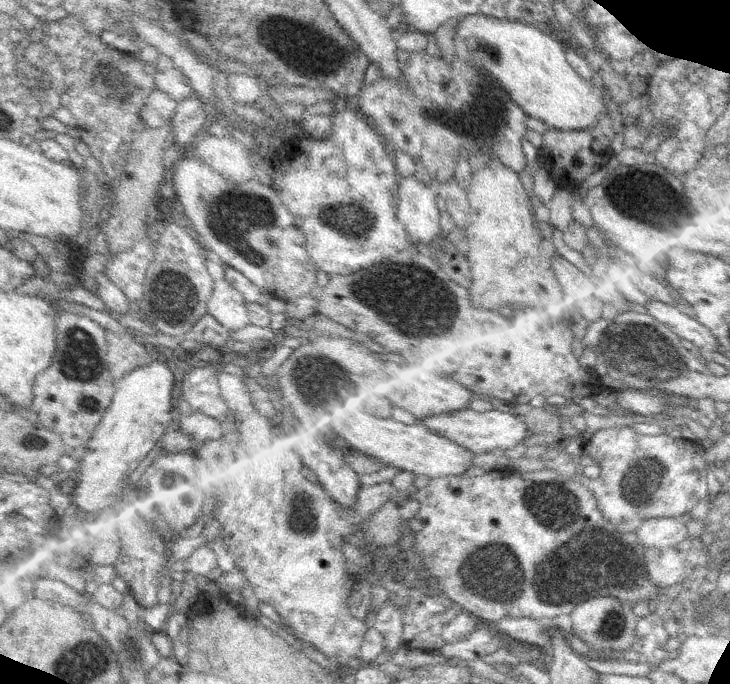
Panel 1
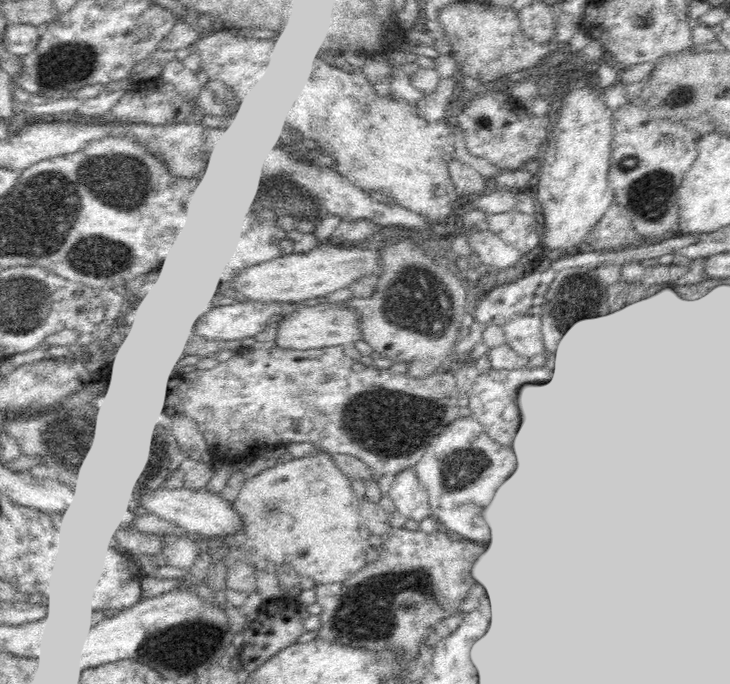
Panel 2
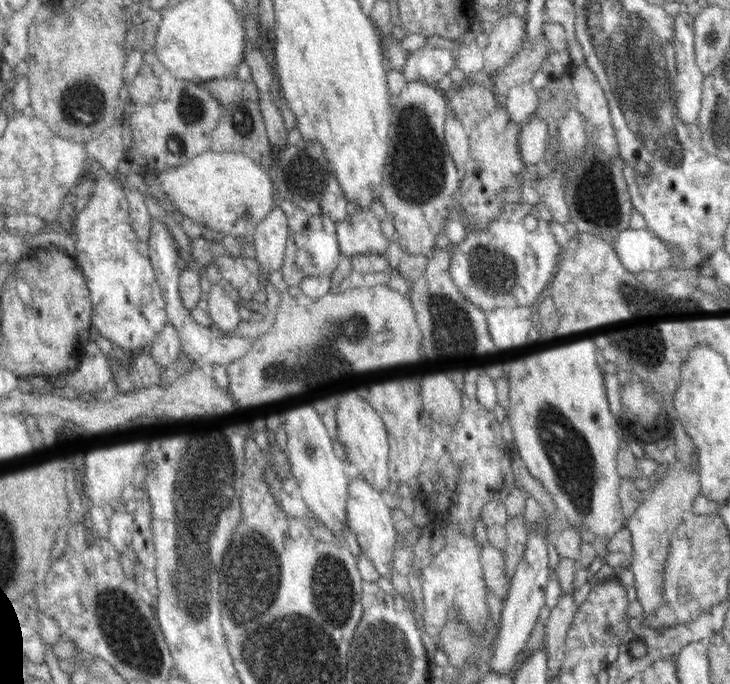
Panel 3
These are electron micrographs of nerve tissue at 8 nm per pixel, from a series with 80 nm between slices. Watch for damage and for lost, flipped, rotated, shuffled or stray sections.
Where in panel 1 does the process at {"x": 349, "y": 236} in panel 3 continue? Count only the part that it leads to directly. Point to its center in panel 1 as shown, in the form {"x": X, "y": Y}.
{"x": 225, "y": 307}

